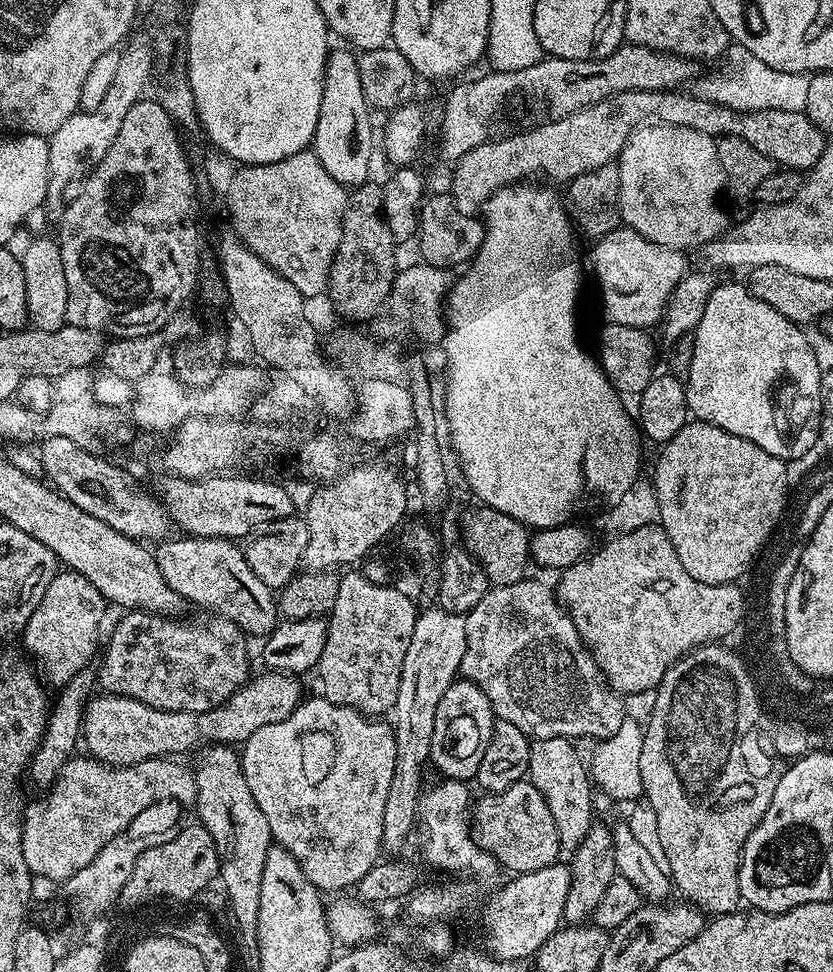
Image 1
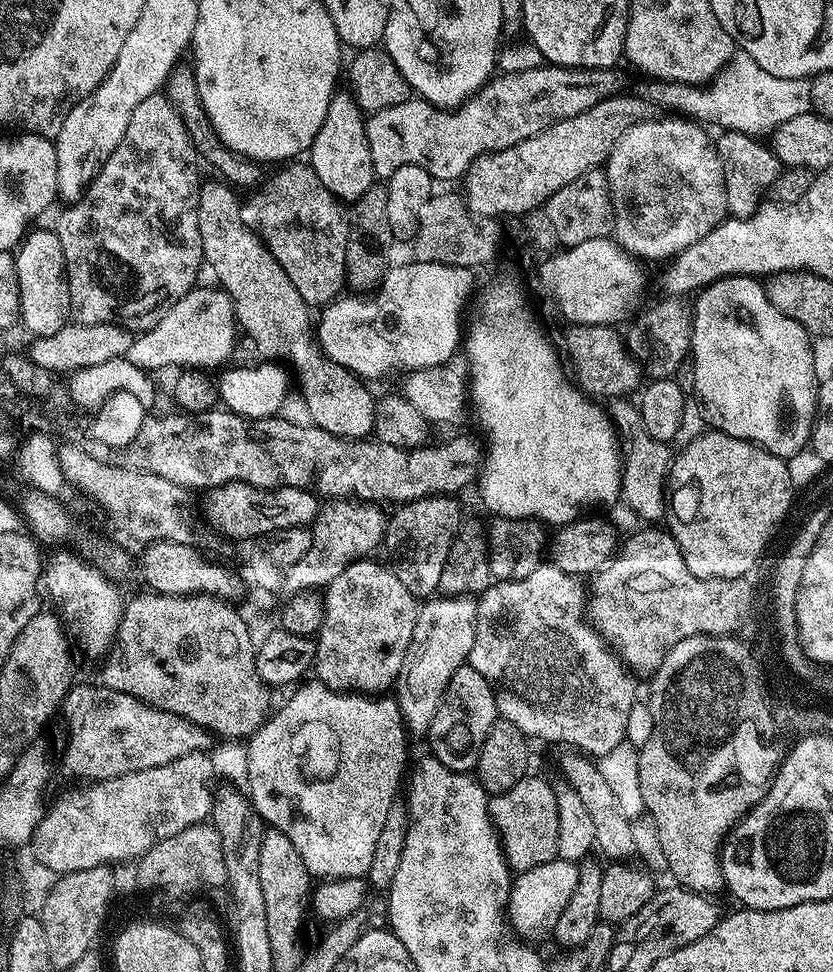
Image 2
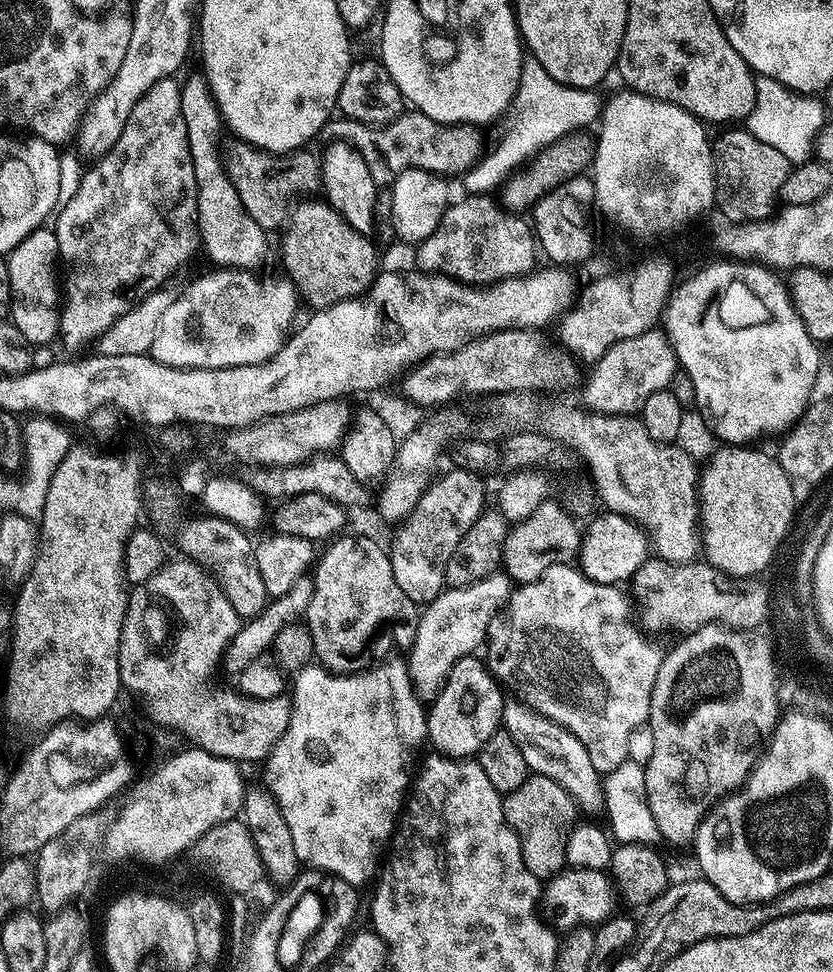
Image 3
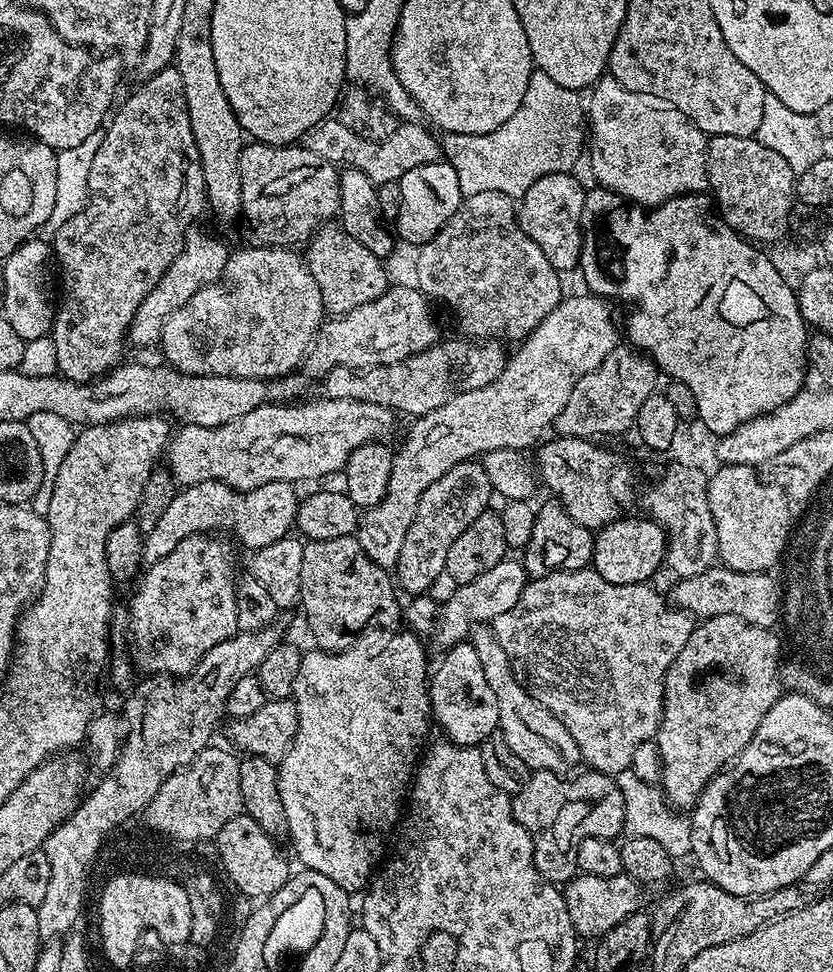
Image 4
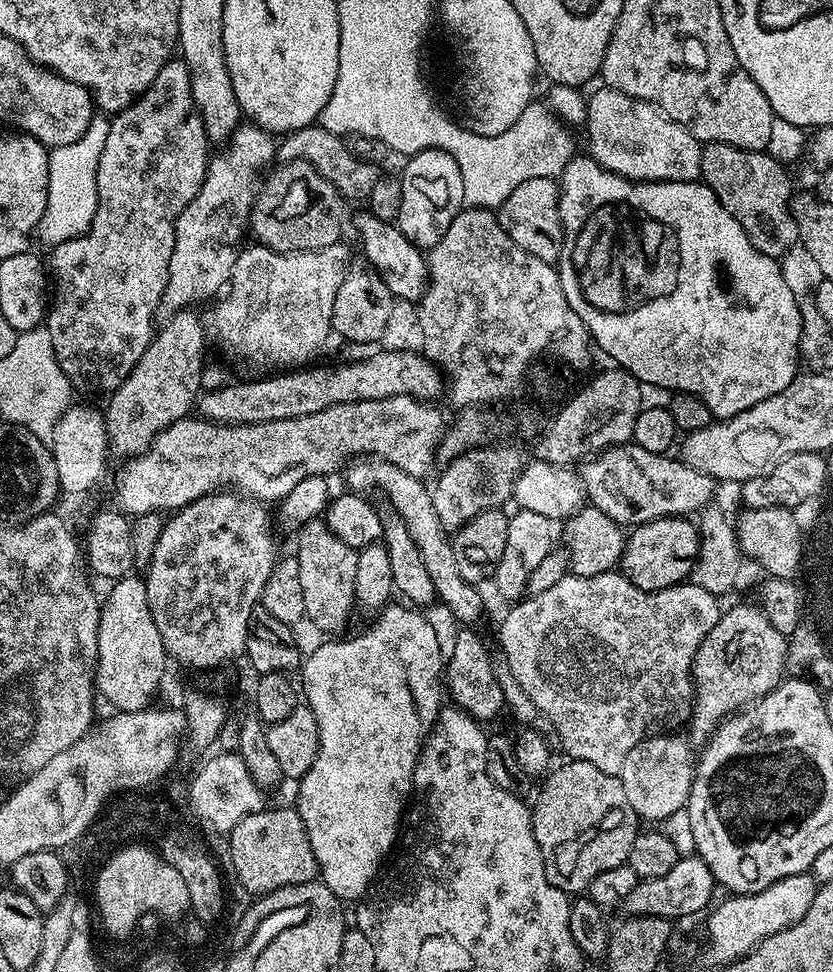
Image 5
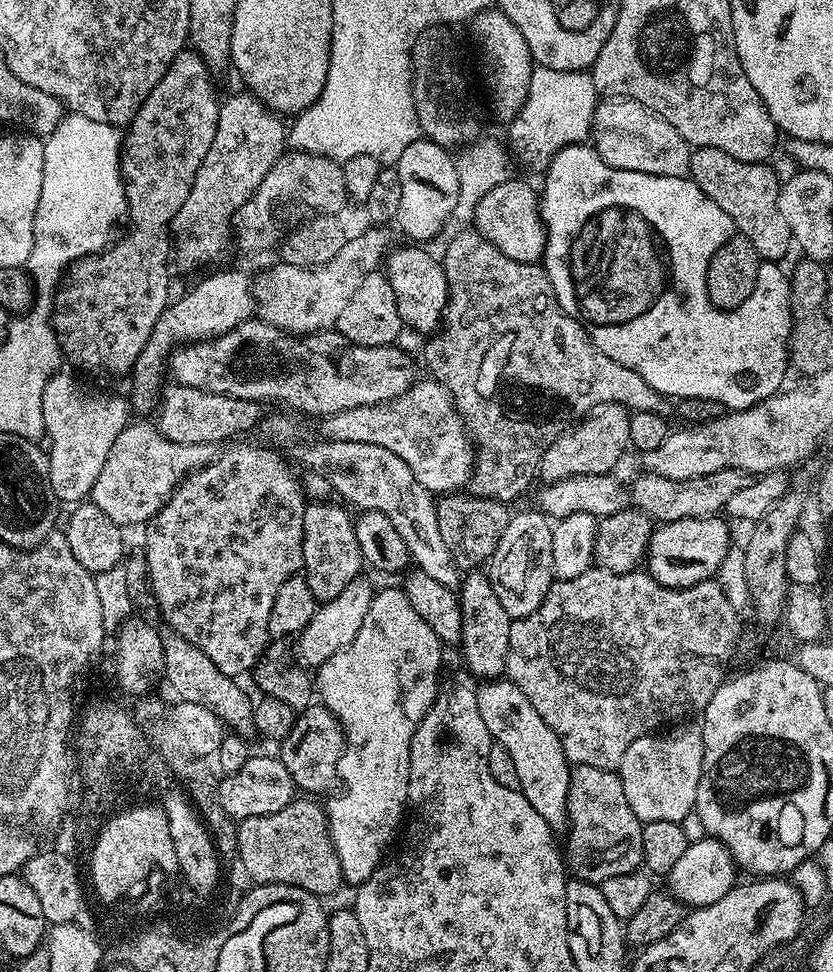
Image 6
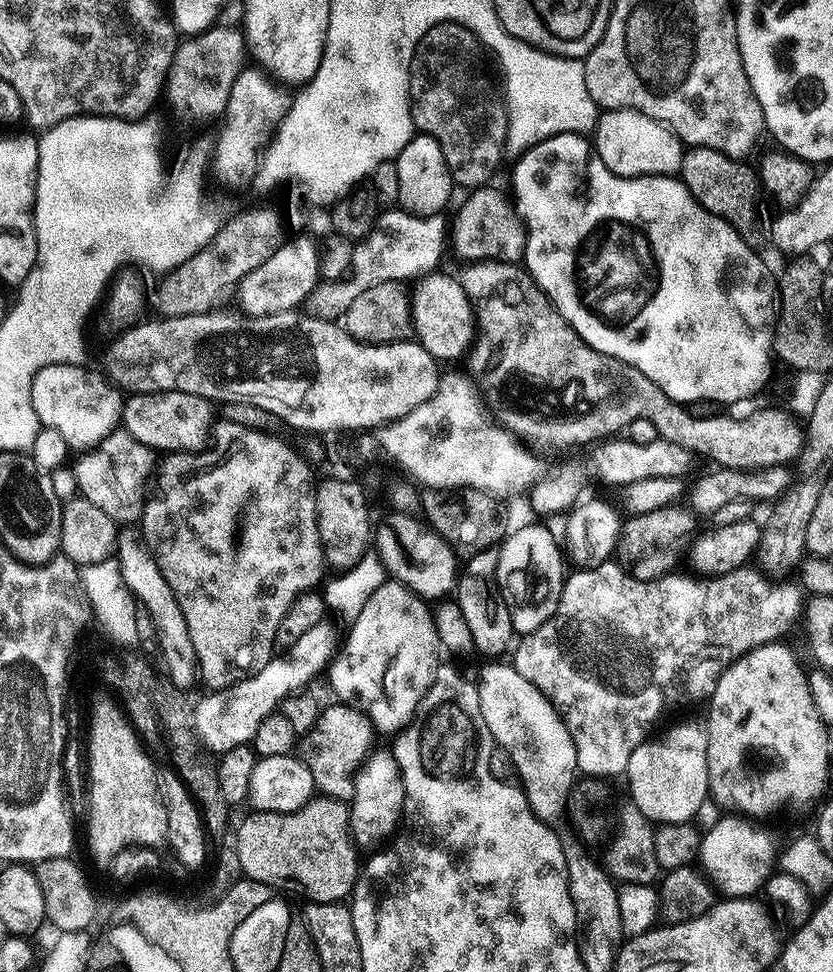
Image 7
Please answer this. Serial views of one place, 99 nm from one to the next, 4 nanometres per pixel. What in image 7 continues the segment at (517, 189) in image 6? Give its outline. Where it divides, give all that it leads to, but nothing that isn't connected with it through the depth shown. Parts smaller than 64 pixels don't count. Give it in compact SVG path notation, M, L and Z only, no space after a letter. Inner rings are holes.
M492 187L471 189L465 195L468 197L461 202L456 217L450 220L450 248L453 248L461 256L461 261L523 261L526 235L524 222L516 213L515 203L507 195L504 197L498 189Z

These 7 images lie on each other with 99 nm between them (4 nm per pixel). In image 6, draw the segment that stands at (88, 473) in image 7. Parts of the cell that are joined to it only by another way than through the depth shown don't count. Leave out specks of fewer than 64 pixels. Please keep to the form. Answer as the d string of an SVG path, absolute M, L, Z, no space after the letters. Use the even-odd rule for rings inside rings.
M132 422L118 434L90 495L91 503L121 526L147 525L187 476L205 468L218 455L211 444L170 442L170 438L166 438L159 428L148 424Z

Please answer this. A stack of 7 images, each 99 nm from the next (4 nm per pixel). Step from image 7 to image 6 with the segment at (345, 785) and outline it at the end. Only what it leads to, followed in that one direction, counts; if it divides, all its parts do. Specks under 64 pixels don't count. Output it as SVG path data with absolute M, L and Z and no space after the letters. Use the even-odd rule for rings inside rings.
M313 706L297 715L294 730L290 730L288 737L279 741L278 758L284 763L286 770L290 770L292 780L301 793L331 793L331 788L335 784L337 787L340 780L340 759L345 743L344 728L338 718L334 718L332 711L323 706Z

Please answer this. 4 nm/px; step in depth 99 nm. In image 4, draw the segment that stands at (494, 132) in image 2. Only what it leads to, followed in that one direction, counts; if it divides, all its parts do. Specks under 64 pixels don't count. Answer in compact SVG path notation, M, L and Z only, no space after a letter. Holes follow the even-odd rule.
M329 118L312 126L302 137L302 147L314 150L314 154L322 154L322 158L326 158L331 164L357 168L377 186L400 181L410 170L435 164L442 156L441 141L432 137L420 122L397 123L394 134L384 140L367 140L354 134L354 130L346 127L339 118Z

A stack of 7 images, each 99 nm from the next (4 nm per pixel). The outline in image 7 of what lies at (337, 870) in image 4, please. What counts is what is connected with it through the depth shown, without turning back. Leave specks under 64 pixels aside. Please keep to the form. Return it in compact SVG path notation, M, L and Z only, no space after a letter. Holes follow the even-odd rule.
M388 578L382 586L378 586L378 590L374 590L374 594L370 594L370 598L366 598L366 606L362 606L351 624L348 637L343 637L334 659L326 669L328 684L336 695L333 697L339 703L349 704L359 712L365 712L377 733L399 733L401 728L412 721L416 707L430 690L436 677L436 669L441 663L442 647L435 630L433 609L407 586ZM376 750L360 765L355 777L356 785L350 801L350 835L357 849L372 850L383 845L401 823L404 811L404 787L400 767L396 765L391 751Z

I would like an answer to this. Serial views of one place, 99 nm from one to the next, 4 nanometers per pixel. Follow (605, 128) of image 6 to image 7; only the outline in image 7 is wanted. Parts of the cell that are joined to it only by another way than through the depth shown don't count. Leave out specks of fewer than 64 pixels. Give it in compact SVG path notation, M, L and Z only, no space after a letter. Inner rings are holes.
M633 108L601 111L594 131L594 147L608 169L619 176L676 176L686 151L684 141L679 140L667 126Z

